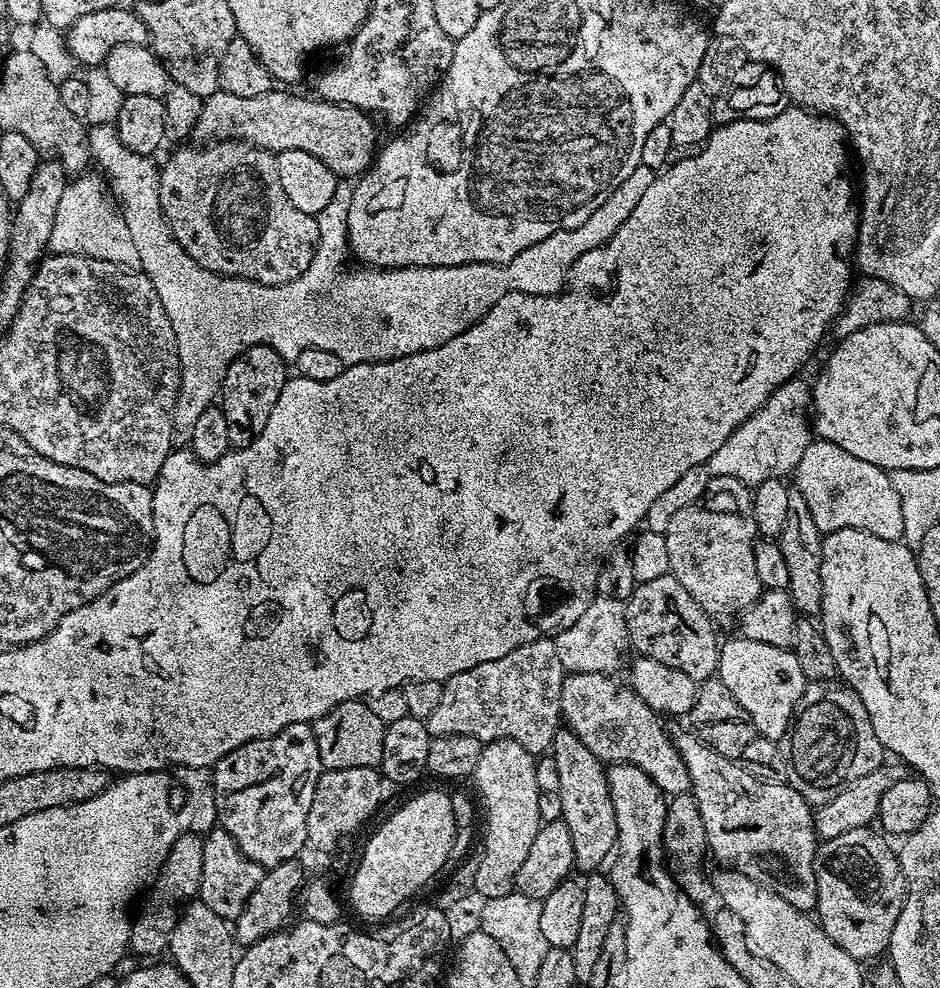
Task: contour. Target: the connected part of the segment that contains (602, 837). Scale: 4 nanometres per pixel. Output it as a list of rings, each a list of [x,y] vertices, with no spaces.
[[[560,730],[557,731],[556,736],[552,739],[552,747],[550,749],[550,755],[552,756],[554,763],[558,766],[558,779],[559,779],[559,789],[561,790],[561,800],[562,800],[562,810],[560,819],[563,820],[566,830],[570,830],[570,839],[572,845],[574,845],[574,862],[576,863],[576,868],[579,871],[584,871],[584,874],[592,874],[600,868],[609,863],[610,857],[615,853],[616,850],[616,839],[618,838],[618,822],[614,818],[614,802],[610,798],[610,790],[608,789],[608,773],[606,771],[605,765],[596,757],[594,754],[590,754],[590,750],[586,750],[586,746],[571,730]]]

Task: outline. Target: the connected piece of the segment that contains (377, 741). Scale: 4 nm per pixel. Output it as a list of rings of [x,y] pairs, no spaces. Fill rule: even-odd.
[[[363,699],[347,700],[334,706],[312,724],[314,742],[318,742],[321,769],[350,770],[353,766],[379,769],[385,727],[382,718],[375,716]]]

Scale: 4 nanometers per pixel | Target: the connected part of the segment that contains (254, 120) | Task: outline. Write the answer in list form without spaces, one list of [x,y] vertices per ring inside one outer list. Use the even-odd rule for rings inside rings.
[[[273,90],[258,94],[258,98],[238,98],[238,94],[222,91],[203,97],[201,114],[194,123],[191,139],[196,142],[245,140],[247,144],[253,144],[273,154],[286,150],[306,150],[306,154],[314,154],[318,162],[326,162],[326,166],[330,166],[337,178],[359,178],[371,168],[378,155],[381,140],[376,133],[377,121],[369,113],[360,108],[352,108],[349,104],[331,104],[328,100],[319,98],[307,100],[304,96],[295,96],[292,90],[280,91],[284,92]]]

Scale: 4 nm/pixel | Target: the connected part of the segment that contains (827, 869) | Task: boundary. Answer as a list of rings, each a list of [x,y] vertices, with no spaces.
[[[871,827],[846,830],[840,839],[823,841],[816,849],[818,902],[814,912],[818,923],[835,944],[846,950],[846,954],[861,962],[875,961],[885,955],[890,934],[894,934],[894,922],[898,922],[898,914],[902,914],[904,900],[908,897],[908,883],[899,855],[893,849],[892,852],[888,849],[889,841],[883,835],[872,836],[872,831]]]

